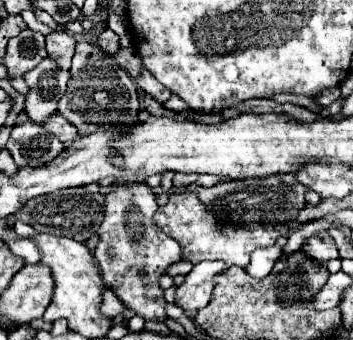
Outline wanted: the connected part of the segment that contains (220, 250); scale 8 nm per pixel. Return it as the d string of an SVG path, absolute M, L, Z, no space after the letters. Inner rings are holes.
M183 192L171 196L165 206L157 208L153 220L169 238L181 244L183 260L191 264L203 260L221 260L229 264L229 268L231 266L247 268L249 256L255 248L273 246L279 238L279 232L275 228L221 228L221 224L217 224L217 218L205 208L205 204L201 204L195 192Z

